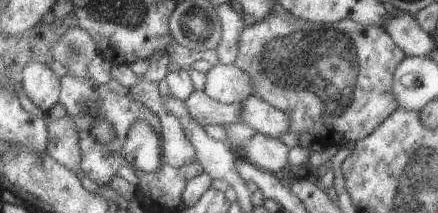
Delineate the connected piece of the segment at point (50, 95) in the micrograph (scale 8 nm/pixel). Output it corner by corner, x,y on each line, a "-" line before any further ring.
30,62
20,75
22,88
28,98
45,114
60,102
62,79
48,64

